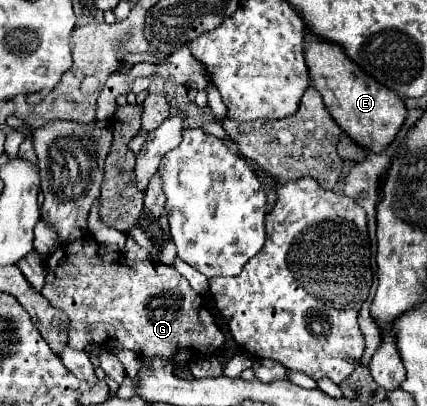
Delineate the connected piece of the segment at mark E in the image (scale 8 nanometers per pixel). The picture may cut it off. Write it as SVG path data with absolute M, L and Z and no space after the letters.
M305 34L305 62L309 66L309 78L313 88L321 94L327 110L333 120L345 130L345 134L365 150L375 154L383 152L401 130L407 108L399 94L385 88L369 74L361 72L357 64L353 64L339 46L331 46L313 34Z

